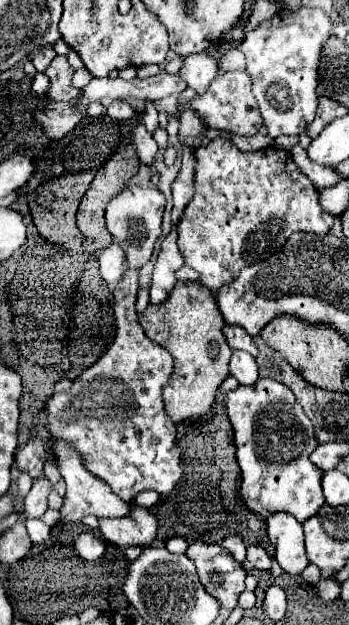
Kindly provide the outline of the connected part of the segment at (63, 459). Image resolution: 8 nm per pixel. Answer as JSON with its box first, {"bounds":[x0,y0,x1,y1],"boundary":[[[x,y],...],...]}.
{"bounds":[53,441,129,523],"boundary":[[[55,441],[53,443],[53,451],[57,455],[57,463],[59,463],[59,471],[67,483],[67,493],[65,493],[65,503],[61,509],[61,519],[65,523],[73,523],[79,521],[85,515],[95,515],[95,517],[123,517],[129,511],[129,505],[119,499],[109,485],[105,485],[103,481],[99,481],[99,477],[93,477],[93,473],[89,473],[85,469],[85,463],[81,461],[81,453],[77,453],[77,449],[73,449],[73,445],[69,445],[67,441]]]}

